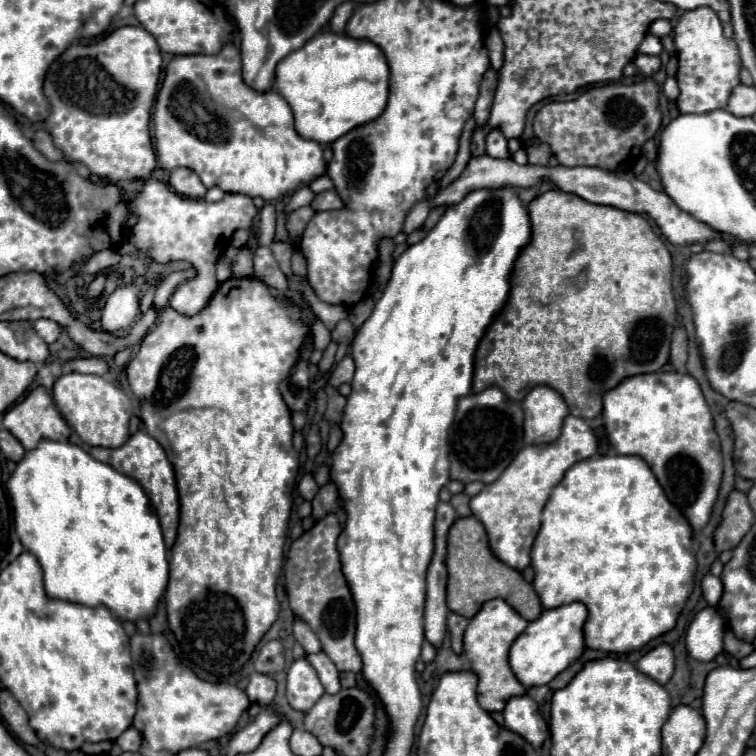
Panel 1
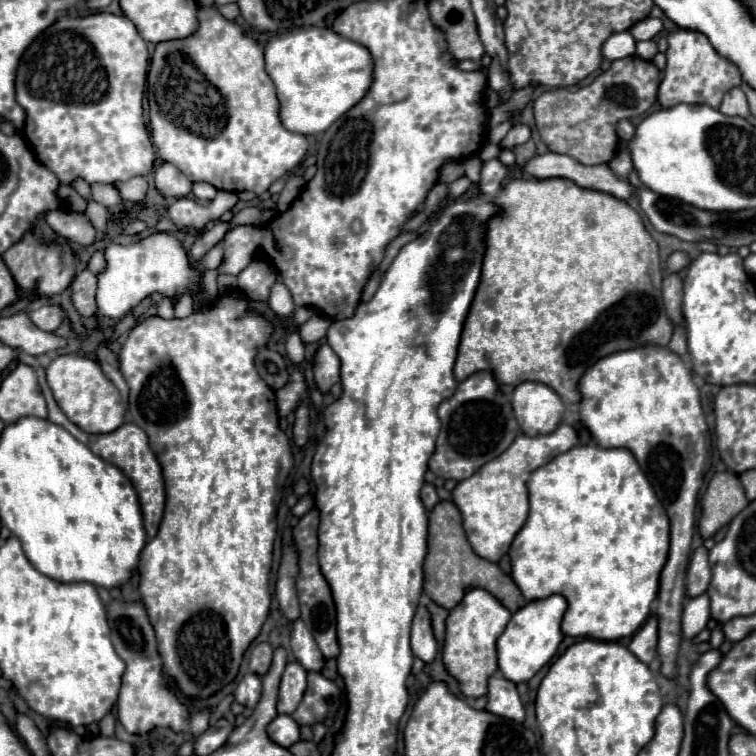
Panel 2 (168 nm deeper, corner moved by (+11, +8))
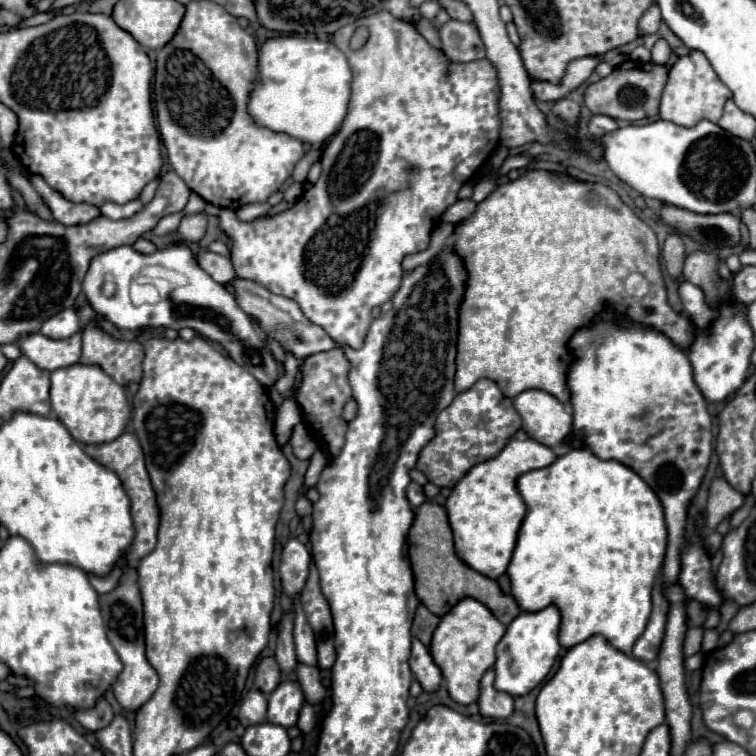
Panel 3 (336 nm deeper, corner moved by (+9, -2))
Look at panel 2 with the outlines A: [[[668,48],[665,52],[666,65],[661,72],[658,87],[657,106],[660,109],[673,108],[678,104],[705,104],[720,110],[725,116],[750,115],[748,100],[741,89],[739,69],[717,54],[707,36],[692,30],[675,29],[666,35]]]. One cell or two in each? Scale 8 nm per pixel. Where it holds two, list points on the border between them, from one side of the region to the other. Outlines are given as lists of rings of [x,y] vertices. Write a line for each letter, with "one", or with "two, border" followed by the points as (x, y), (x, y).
A: two, border (739, 87), (732, 87), (723, 96), (718, 108)

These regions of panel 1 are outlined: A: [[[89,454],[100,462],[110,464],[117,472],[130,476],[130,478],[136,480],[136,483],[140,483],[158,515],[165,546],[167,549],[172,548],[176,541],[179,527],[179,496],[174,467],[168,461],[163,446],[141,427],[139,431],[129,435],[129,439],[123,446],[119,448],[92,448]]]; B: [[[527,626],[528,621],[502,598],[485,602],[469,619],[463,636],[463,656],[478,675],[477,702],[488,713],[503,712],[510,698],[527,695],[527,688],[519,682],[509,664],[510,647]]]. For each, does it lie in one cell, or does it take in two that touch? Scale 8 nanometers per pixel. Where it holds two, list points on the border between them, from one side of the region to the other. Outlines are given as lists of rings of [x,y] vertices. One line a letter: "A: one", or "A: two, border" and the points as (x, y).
A: one
B: one

